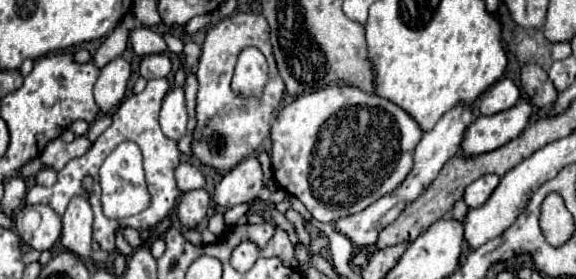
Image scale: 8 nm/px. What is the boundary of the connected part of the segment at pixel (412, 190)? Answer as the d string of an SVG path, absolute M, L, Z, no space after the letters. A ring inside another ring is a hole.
M456 106L454 110L446 112L436 122L436 126L430 132L422 134L422 140L420 140L420 144L416 146L416 152L414 152L414 168L412 168L410 176L406 176L406 180L394 192L382 196L380 200L376 200L374 204L370 204L366 210L358 212L358 214L352 214L348 218L336 220L334 222L334 230L340 232L340 234L344 234L358 248L374 246L378 234L382 232L382 228L386 228L388 224L392 224L430 186L430 182L438 176L438 172L442 170L442 166L458 152L460 142L464 138L464 130L472 124L472 120L474 120L474 112L472 112L470 106Z

